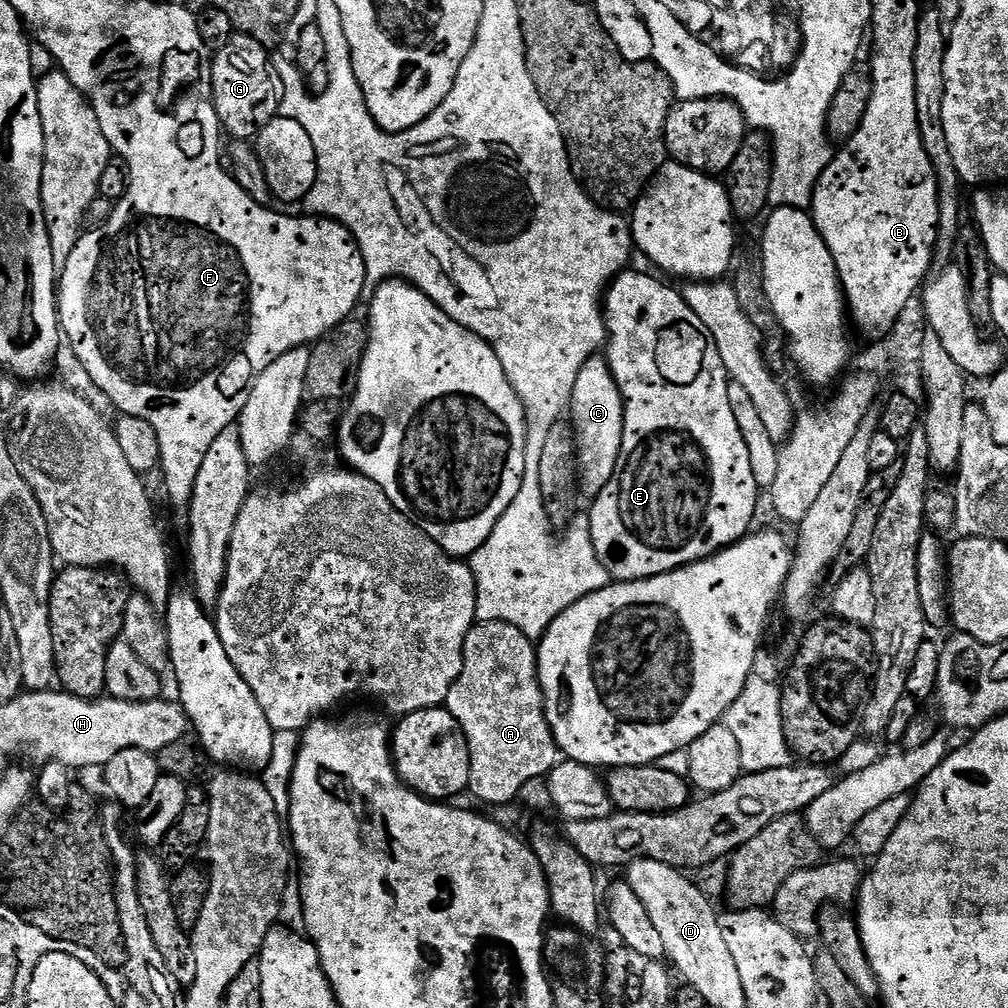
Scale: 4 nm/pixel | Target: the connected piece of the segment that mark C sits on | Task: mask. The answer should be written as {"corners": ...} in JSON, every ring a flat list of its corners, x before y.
{"corners":[[603,355,591,356,578,373,578,382,574,382,570,405,570,423,576,431,576,466,580,495,585,501,591,502,598,494,602,494,602,490,606,490,606,482,614,478,618,454,622,450,624,429,624,399]]}

